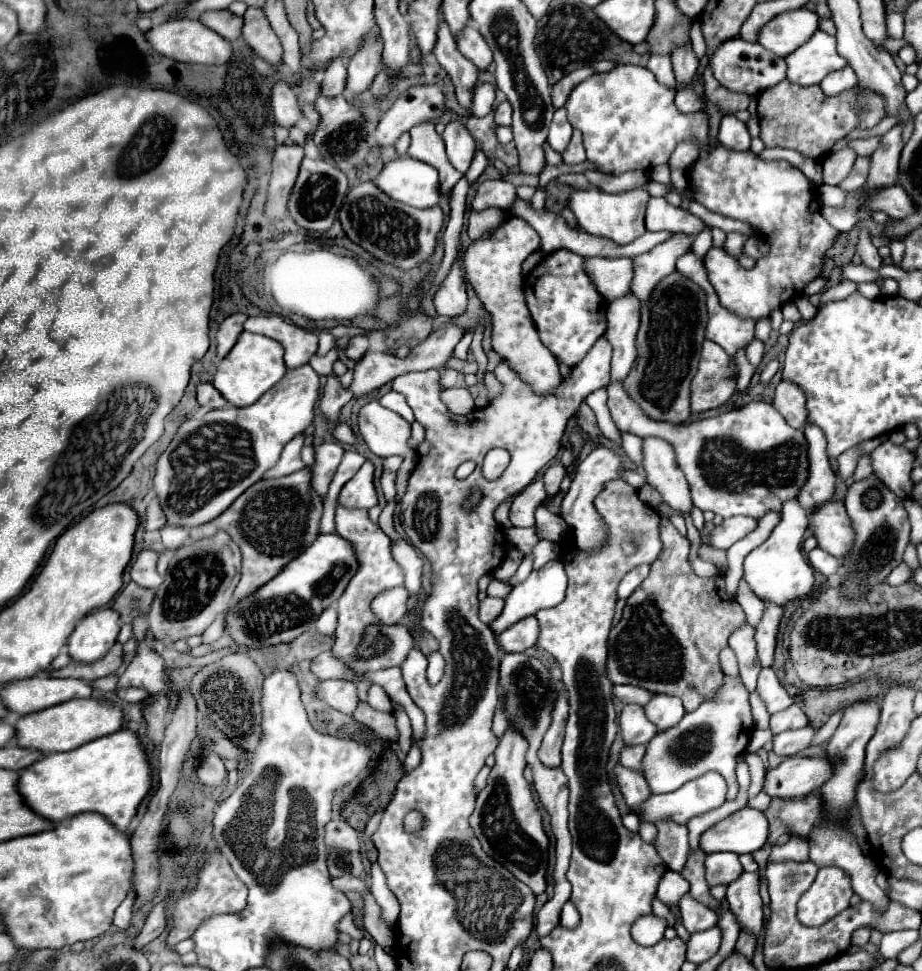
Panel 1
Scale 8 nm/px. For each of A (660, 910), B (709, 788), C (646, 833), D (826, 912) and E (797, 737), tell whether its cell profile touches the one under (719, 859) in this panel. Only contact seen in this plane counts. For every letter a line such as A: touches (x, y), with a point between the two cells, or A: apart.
A: apart
B: apart
C: apart
D: apart
E: apart

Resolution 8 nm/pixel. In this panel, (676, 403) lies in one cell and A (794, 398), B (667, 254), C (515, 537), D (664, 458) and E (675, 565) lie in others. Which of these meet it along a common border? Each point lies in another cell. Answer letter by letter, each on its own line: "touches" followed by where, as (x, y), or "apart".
A: apart
B: touches (656, 285)
C: apart
D: apart
E: apart

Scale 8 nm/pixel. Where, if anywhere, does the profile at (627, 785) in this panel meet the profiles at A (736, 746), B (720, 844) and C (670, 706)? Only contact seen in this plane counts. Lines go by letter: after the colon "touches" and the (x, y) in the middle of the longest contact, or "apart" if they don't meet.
A: touches (647, 782)
B: apart
C: apart

